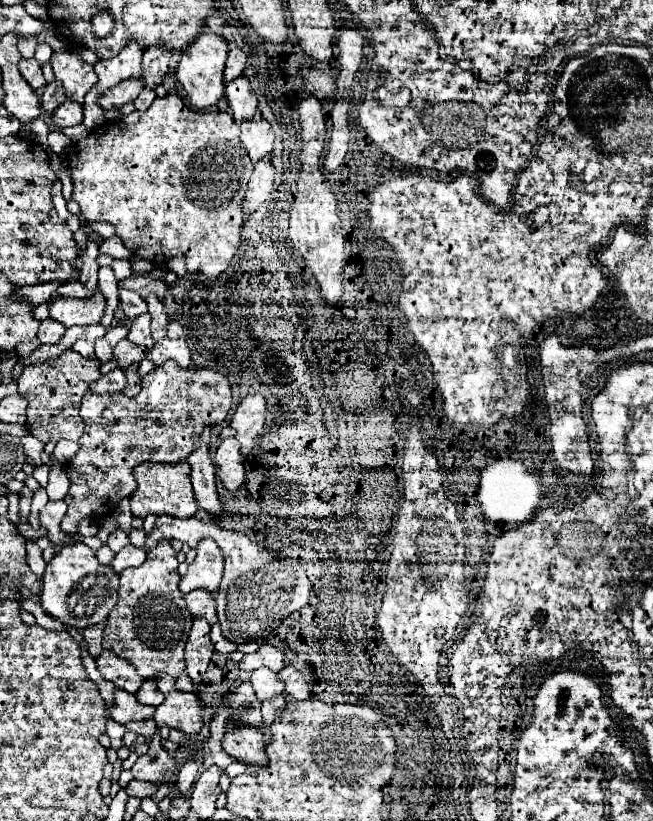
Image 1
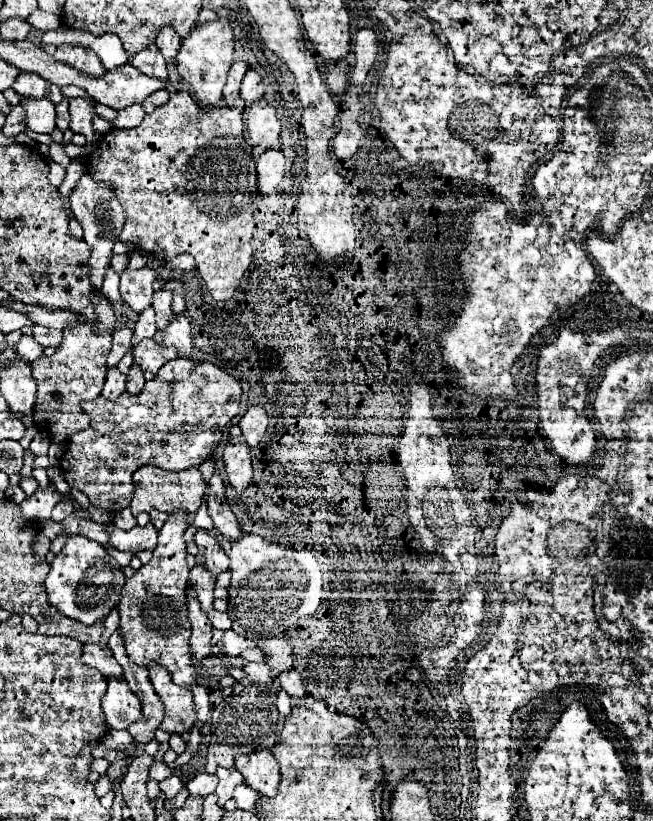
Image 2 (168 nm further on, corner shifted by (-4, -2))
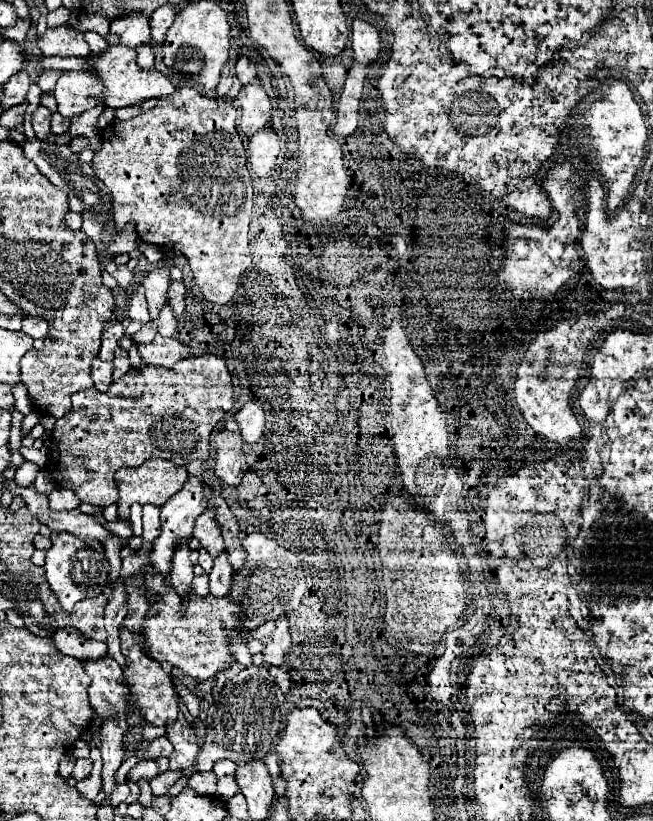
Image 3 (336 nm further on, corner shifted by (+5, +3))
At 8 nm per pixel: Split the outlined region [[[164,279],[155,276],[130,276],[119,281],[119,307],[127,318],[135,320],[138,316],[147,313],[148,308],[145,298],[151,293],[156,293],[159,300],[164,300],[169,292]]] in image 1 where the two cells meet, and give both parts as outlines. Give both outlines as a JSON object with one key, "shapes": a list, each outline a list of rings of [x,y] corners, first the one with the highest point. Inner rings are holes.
{"shapes":[[[[130,276],[128,279],[119,281],[119,289],[134,290],[145,299],[149,294],[156,293],[159,300],[164,300],[166,293],[169,292],[164,279],[156,278],[155,276]]],[[[119,289],[119,307],[132,320],[148,311],[145,299],[138,292],[127,289]]]]}

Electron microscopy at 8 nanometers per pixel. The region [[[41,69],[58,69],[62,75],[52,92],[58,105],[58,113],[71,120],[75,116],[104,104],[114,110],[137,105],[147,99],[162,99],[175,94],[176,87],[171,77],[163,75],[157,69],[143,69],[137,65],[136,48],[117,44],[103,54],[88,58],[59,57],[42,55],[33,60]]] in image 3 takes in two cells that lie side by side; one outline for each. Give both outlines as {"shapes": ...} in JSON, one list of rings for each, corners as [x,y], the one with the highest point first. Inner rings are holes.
{"shapes":[[[[117,44],[103,54],[94,55],[88,58],[59,57],[42,55],[33,60],[41,69],[58,69],[59,71],[77,71],[80,69],[93,69],[98,78],[103,82],[106,95],[104,106],[114,110],[130,105],[137,105],[147,99],[162,99],[162,97],[175,94],[176,87],[171,77],[163,75],[157,69],[143,69],[137,65],[136,48]]],[[[93,69],[62,71],[52,92],[58,113],[71,120],[75,116],[104,104],[106,90]]]]}

